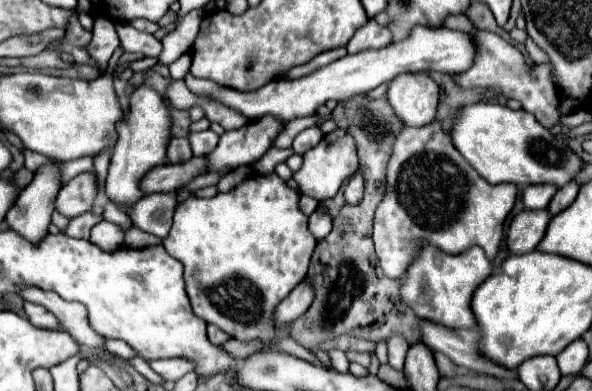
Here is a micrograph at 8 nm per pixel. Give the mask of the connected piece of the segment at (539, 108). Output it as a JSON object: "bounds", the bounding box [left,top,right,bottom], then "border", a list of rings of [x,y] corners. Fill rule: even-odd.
{"bounds":[453,28,561,130],"border":[[[475,28],[471,36],[475,40],[473,64],[469,70],[453,74],[453,80],[461,88],[499,88],[507,98],[519,100],[523,104],[523,110],[533,114],[539,120],[539,124],[551,130],[561,118],[557,112],[557,88],[553,88],[551,80],[551,64],[527,64],[521,52],[507,40],[503,40],[499,34]]]}

